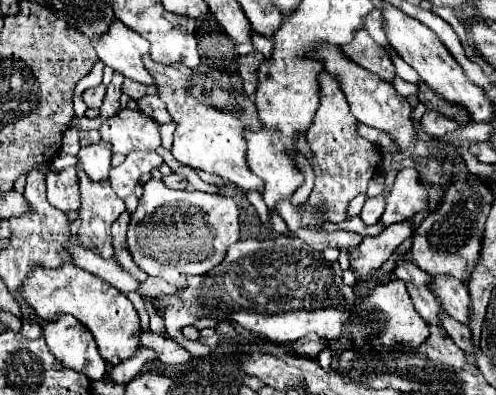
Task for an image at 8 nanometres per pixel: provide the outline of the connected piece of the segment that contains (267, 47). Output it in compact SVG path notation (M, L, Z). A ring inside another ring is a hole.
M253 32L253 44L255 44L257 52L261 52L263 56L269 56L269 52L273 52L273 42L267 40L267 38L263 38L263 36L257 34L257 32Z

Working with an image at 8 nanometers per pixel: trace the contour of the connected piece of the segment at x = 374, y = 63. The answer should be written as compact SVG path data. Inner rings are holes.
M363 28L357 30L357 36L353 36L349 44L343 44L341 50L351 62L355 62L361 68L367 68L369 72L381 76L387 82L391 82L397 76L387 50L377 46L375 40Z

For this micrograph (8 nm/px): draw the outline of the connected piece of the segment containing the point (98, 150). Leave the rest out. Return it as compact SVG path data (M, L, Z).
M101 140L97 144L85 146L79 150L77 158L81 162L81 168L93 182L105 180L109 176L109 168L111 168L111 144Z

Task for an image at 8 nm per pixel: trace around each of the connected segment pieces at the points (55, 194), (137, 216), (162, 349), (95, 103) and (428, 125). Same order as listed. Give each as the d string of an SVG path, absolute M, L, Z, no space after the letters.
M65 168L61 172L47 174L47 200L67 212L79 208L79 188L77 188L77 168Z
M151 178L143 188L137 212L131 216L127 248L143 272L185 288L187 276L205 274L221 264L227 248L239 240L237 218L237 204L225 194L171 190L161 180Z
M147 332L147 336L141 336L141 344L153 348L159 356L159 360L163 364L169 364L169 366L179 366L179 364L187 364L193 360L193 356L181 348L175 340L165 340L161 338L159 334L153 334L153 332Z
M99 84L99 86L87 88L85 94L83 94L83 98L85 98L85 102L87 102L89 108L99 108L101 102L103 102L103 98L105 98L105 86Z
M427 110L421 120L423 120L423 128L425 128L429 134L435 134L435 136L445 136L445 134L461 128L459 122L449 120L447 116L443 116L443 114L435 112L435 110Z

